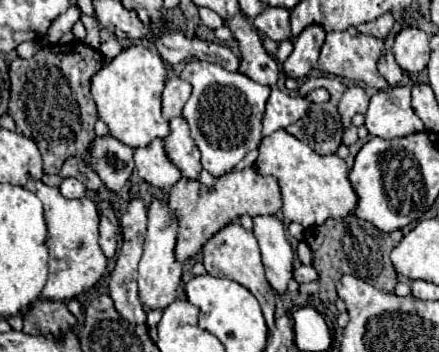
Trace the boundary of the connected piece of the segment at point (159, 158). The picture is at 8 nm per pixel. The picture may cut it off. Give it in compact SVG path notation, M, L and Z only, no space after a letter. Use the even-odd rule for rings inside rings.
M154 140L146 148L136 148L134 162L138 176L158 188L170 190L182 178L180 168L168 158L162 140Z

